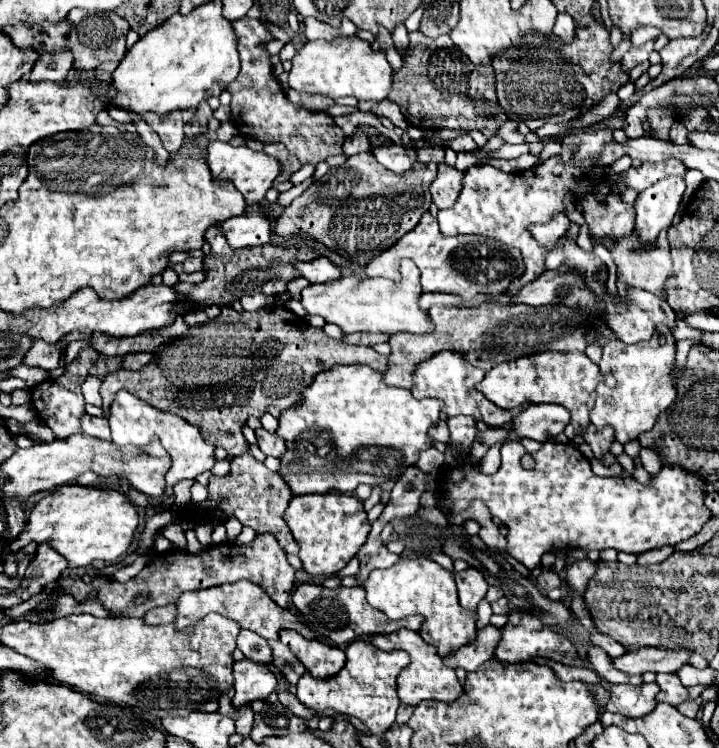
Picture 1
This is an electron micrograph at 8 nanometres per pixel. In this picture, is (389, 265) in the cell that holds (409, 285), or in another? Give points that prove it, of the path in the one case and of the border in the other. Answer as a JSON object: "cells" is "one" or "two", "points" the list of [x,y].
{"cells":"two","points":[[363,275],[369,278],[383,277],[389,280],[401,281],[401,262],[404,259],[411,259],[420,270],[422,293]]}

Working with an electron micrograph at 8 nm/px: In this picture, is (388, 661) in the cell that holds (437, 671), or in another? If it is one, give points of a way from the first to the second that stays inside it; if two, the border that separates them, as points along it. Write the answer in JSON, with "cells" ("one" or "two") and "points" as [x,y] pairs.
{"cells":"two","points":[[368,639],[379,650],[385,652],[404,650],[410,656],[409,665],[404,670],[401,670],[396,679],[396,689],[400,703]]}

